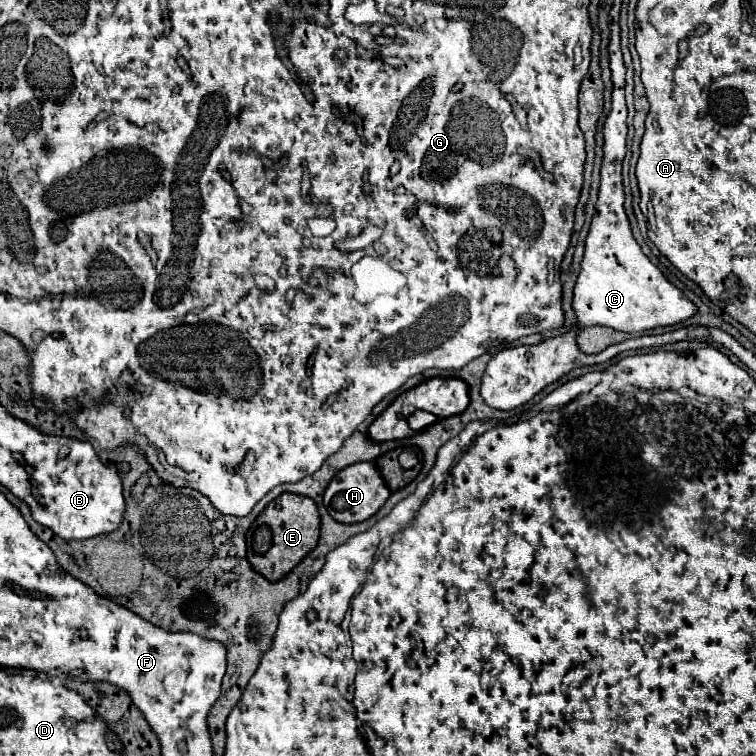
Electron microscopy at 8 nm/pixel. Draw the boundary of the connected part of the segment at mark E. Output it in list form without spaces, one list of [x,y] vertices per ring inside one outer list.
[[[282,494],[276,500],[272,500],[266,506],[266,510],[256,518],[254,532],[260,526],[266,526],[270,530],[272,546],[264,554],[258,554],[252,548],[248,548],[248,556],[246,558],[248,558],[248,562],[252,564],[252,568],[258,574],[262,574],[270,582],[278,582],[296,564],[300,564],[302,558],[306,554],[310,554],[310,550],[314,550],[314,546],[318,542],[318,532],[320,532],[320,514],[318,514],[318,508],[316,508],[312,498],[298,496],[298,494]]]

